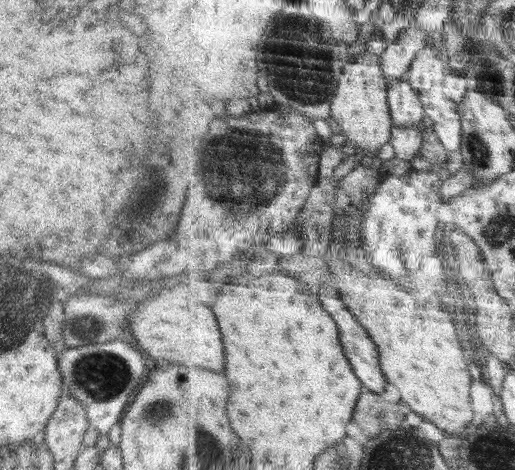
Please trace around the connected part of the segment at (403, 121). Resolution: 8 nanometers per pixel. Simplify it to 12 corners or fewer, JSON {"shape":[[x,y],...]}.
{"shape":[[410,75],[389,89],[396,127],[413,127],[427,116]]}

